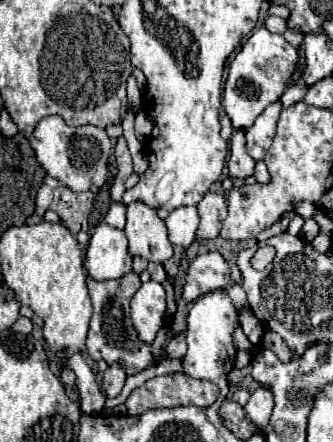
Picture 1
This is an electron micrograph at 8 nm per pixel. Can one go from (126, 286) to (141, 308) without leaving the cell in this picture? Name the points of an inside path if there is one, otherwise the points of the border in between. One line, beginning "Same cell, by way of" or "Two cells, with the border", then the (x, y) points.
Two cells, with the border (140, 284), (139, 290), (134, 294), (131, 301), (131, 319), (142, 342), (151, 343)

